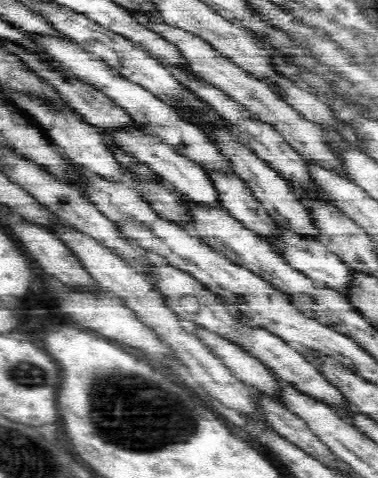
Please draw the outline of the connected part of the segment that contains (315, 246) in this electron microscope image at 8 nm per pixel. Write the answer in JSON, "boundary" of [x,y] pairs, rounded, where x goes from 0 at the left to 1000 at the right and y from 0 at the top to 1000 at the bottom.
{"boundary":[[[762,483],[749,485],[749,498],[757,502],[743,531],[754,527],[757,544],[783,565],[857,600],[881,603],[923,619],[942,573],[934,561],[849,506]]]}

